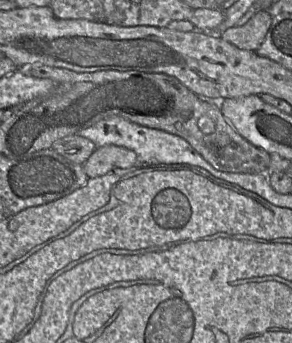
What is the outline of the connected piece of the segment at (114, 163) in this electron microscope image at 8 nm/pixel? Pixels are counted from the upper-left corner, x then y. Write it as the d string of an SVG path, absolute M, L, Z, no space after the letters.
M105 145L96 148L82 165L88 178L105 175L113 169L128 169L138 165L136 153L128 148Z

